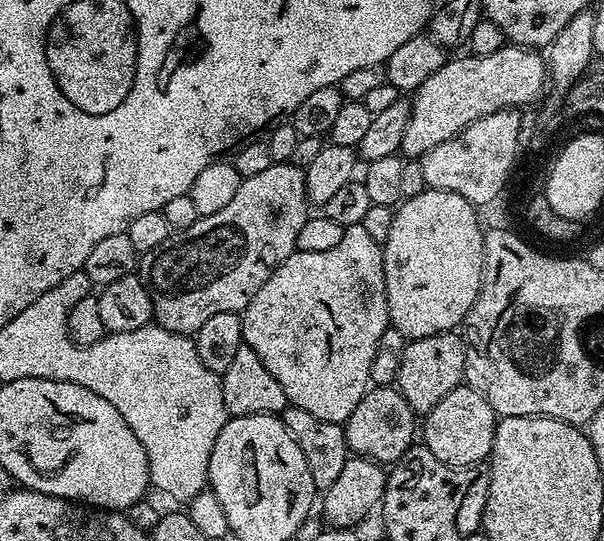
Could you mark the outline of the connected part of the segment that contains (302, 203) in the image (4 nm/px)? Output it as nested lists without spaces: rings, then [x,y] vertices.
[[[291,161],[272,163],[257,176],[241,178],[238,193],[230,205],[218,213],[202,215],[190,229],[168,234],[162,245],[143,252],[138,259],[138,274],[150,293],[152,317],[157,327],[165,327],[179,335],[195,336],[209,317],[218,313],[243,313],[250,305],[254,293],[266,285],[272,271],[282,265],[296,250],[298,232],[306,225],[310,214],[308,190],[304,184],[305,168],[296,167]]]

